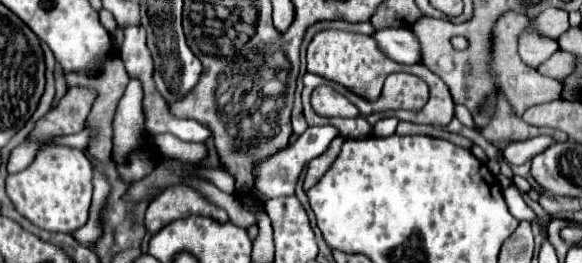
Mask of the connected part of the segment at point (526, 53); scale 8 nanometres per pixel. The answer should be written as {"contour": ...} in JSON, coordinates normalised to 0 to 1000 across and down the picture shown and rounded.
{"contour":[[[911,118],[911,125],[900,125],[893,141],[890,194],[893,194],[893,224],[907,255],[918,255],[921,262],[928,240],[935,240],[938,224],[945,224],[959,194],[959,156],[928,141],[924,125]]]}

